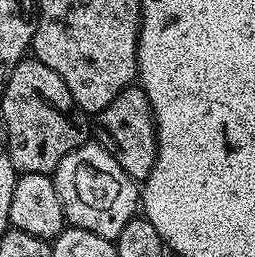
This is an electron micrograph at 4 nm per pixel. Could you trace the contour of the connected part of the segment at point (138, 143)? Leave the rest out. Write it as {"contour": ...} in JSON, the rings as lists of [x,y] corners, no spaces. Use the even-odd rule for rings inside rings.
{"contour":[[[132,84],[125,87],[105,109],[97,115],[99,126],[107,135],[101,138],[101,145],[111,151],[117,164],[137,184],[147,181],[149,172],[157,160],[157,136],[155,135],[155,117],[149,104],[149,96],[145,96],[143,87]]]}

